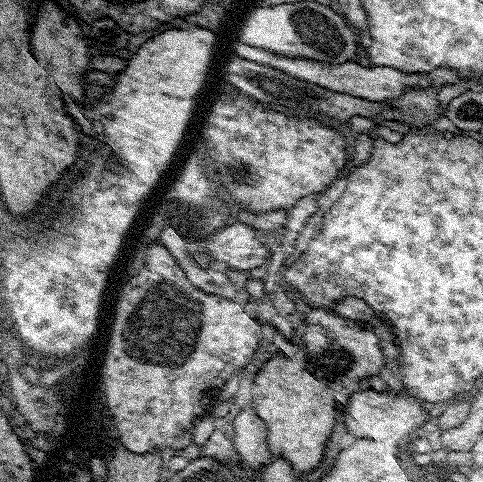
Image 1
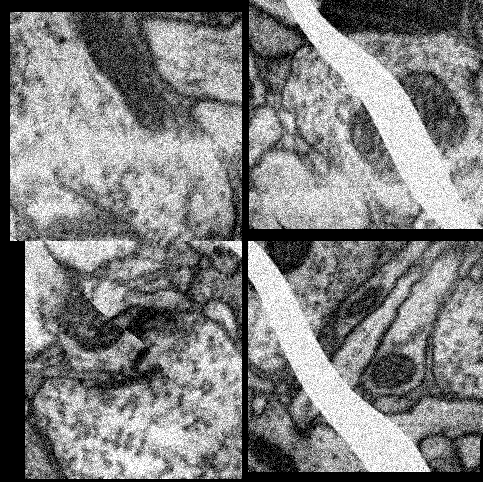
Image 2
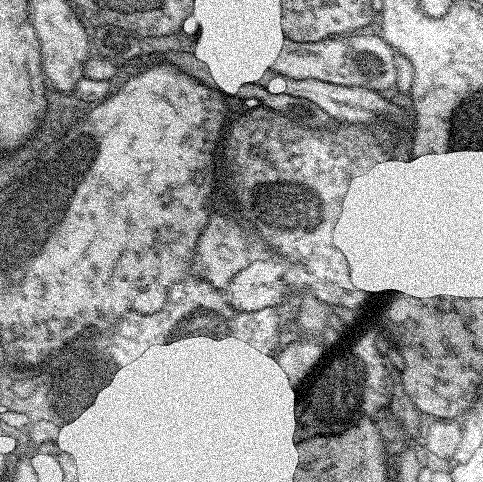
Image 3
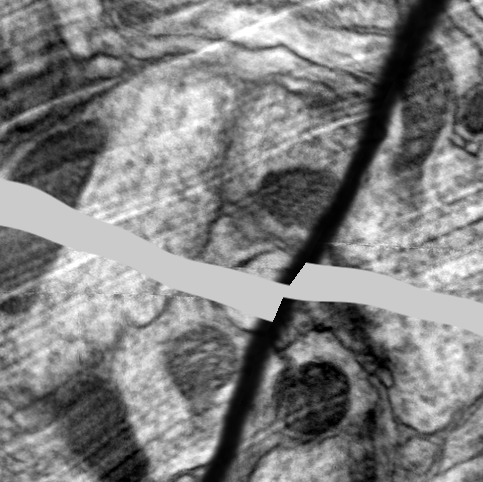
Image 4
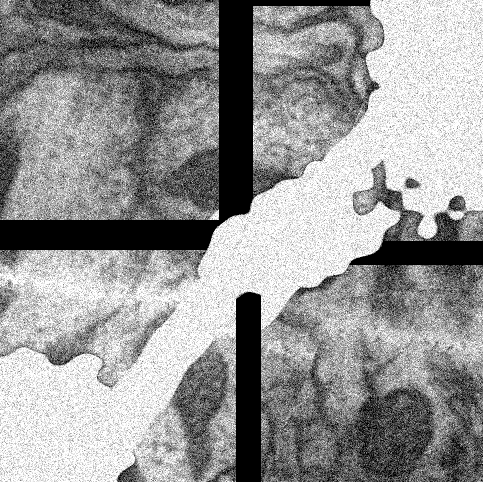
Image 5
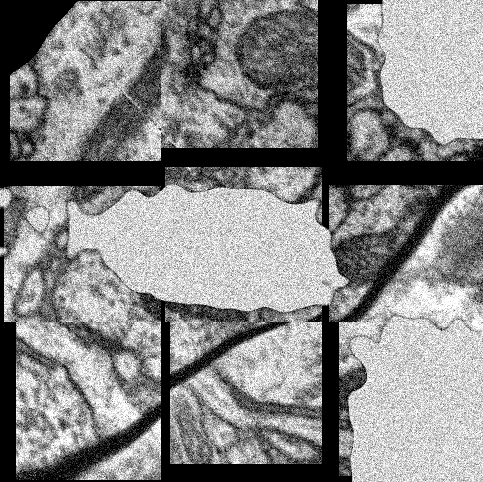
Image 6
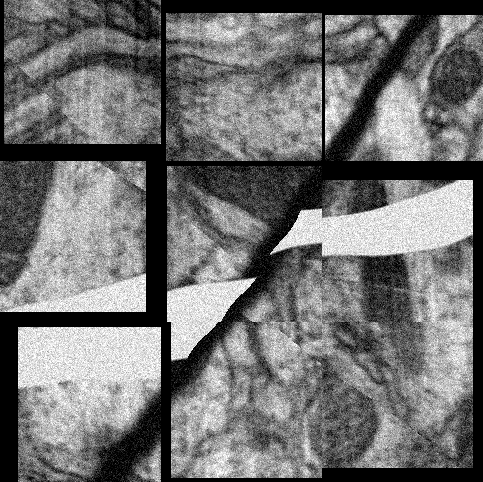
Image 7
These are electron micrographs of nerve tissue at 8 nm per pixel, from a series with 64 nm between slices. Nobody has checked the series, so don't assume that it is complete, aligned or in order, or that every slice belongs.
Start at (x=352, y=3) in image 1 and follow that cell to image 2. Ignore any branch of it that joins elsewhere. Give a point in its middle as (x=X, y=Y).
(x=393, y=404)

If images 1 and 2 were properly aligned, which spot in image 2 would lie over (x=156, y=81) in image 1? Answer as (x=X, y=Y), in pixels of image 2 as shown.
(x=202, y=186)

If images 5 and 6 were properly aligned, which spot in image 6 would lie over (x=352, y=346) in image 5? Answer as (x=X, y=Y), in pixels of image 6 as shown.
(x=265, y=171)

